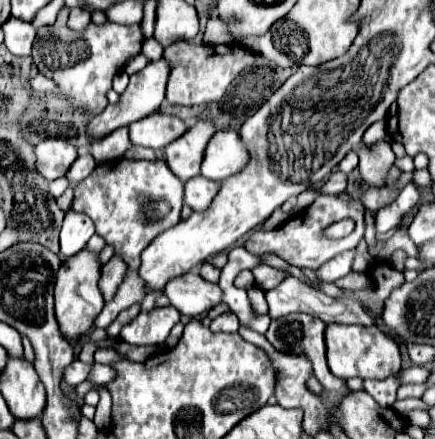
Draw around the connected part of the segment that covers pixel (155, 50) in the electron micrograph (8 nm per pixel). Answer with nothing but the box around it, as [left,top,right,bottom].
[142,38,164,62]

